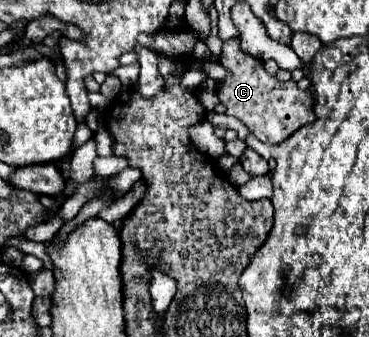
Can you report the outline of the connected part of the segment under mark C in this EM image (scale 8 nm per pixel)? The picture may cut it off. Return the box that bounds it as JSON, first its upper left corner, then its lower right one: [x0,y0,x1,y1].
[217,39,315,145]

